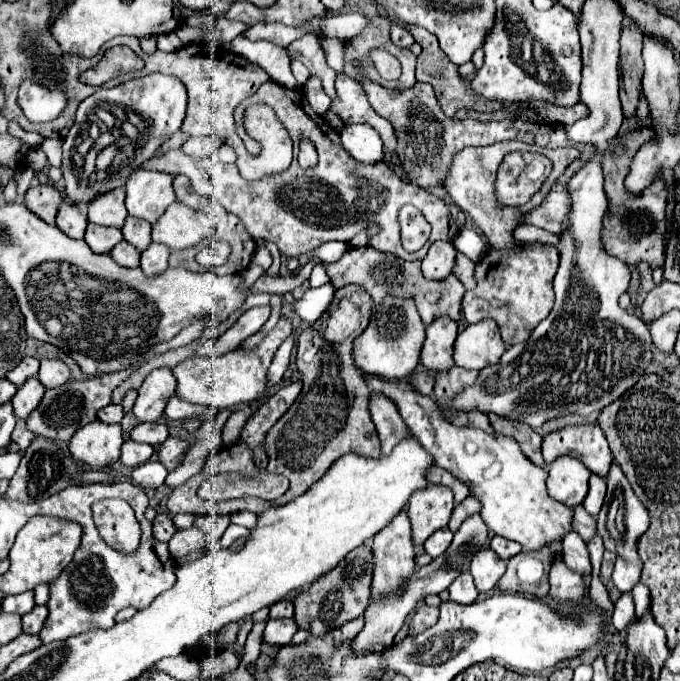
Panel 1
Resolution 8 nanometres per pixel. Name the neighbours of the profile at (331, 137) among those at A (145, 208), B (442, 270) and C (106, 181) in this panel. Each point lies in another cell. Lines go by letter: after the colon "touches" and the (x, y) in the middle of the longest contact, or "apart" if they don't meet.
A: touches (157, 170)
B: touches (433, 243)
C: touches (148, 159)

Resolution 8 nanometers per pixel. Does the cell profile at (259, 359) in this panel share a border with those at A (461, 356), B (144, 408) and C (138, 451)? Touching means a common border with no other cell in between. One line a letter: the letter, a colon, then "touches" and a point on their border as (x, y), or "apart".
A: apart
B: touches (175, 379)
C: apart

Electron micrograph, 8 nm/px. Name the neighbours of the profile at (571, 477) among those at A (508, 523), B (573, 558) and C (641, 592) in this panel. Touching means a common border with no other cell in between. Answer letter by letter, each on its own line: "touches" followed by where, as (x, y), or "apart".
A: touches (551, 496)
B: apart
C: apart

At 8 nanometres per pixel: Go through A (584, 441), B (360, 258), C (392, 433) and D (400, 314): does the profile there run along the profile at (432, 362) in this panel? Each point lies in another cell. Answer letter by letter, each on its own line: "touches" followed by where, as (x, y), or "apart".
A: apart
B: touches (443, 316)
C: apart
D: touches (423, 343)

